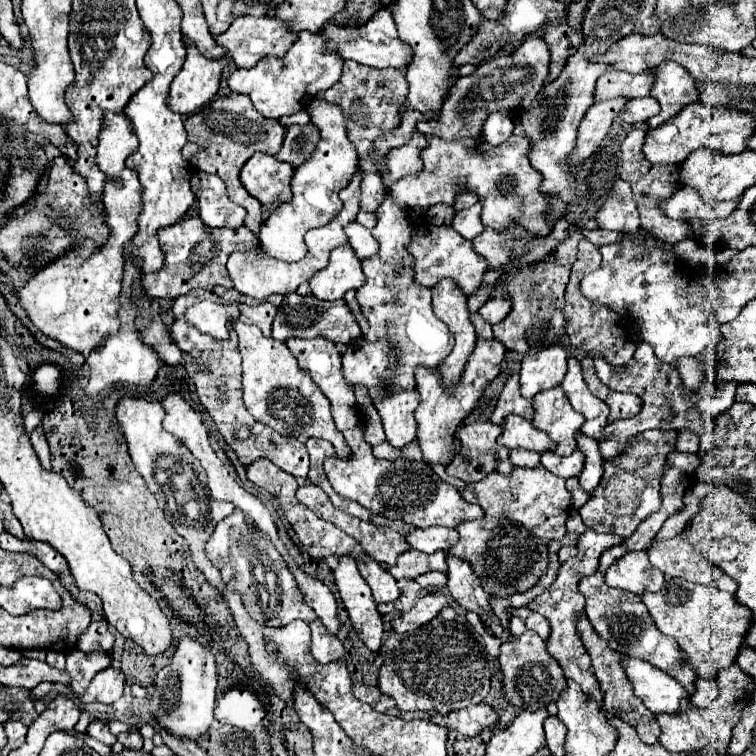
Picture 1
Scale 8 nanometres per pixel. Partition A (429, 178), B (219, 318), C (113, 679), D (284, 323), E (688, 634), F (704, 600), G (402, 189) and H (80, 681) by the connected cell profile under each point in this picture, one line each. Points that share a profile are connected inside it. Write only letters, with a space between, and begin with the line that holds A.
A G
B
C
D
E F
H

